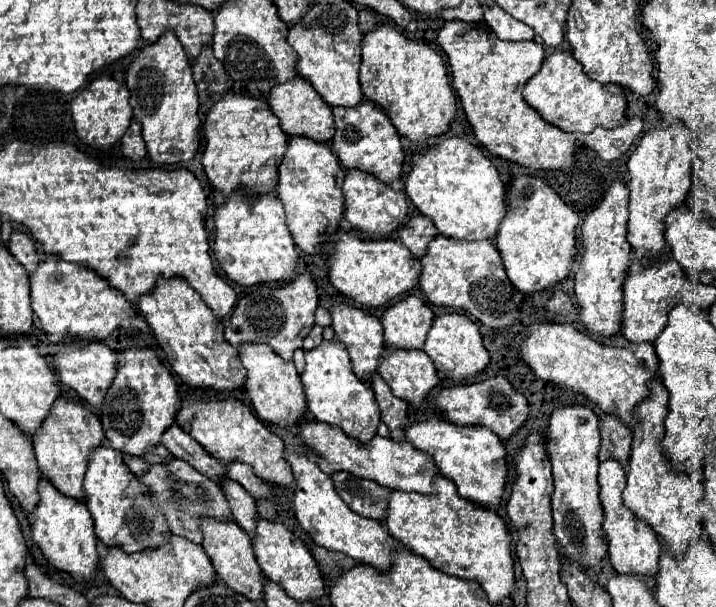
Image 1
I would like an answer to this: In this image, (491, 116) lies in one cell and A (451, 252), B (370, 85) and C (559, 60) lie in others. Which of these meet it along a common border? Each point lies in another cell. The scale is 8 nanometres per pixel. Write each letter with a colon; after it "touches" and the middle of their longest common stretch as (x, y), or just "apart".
A: apart
B: touches (453, 90)
C: touches (537, 111)

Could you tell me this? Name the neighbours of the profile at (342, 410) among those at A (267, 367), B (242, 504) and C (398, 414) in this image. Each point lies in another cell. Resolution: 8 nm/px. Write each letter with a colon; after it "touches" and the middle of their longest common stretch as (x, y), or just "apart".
A: touches (304, 394)
B: apart
C: touches (375, 400)

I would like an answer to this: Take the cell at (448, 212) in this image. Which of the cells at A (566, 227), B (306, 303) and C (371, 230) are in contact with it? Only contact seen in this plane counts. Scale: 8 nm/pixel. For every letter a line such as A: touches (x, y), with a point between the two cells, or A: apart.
A: touches (504, 215)
B: apart
C: touches (408, 198)

